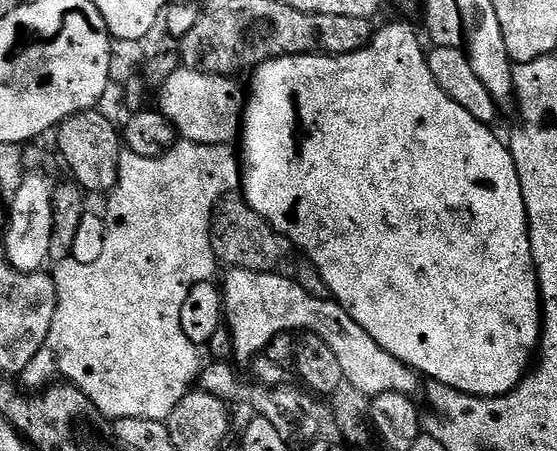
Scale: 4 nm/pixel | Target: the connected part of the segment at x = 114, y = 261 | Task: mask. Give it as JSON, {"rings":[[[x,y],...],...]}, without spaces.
{"rings":[[[181,140],[166,155],[154,159],[142,159],[142,155],[121,152],[118,183],[107,198],[108,213],[103,214],[106,248],[102,250],[101,257],[89,265],[69,259],[55,266],[56,273],[51,274],[52,282],[56,284],[54,323],[50,323],[50,335],[46,335],[46,343],[42,343],[38,355],[34,355],[32,362],[24,369],[22,385],[25,390],[35,390],[36,381],[48,383],[60,378],[82,390],[106,419],[154,419],[167,422],[174,407],[178,407],[178,403],[193,388],[194,382],[202,372],[201,350],[194,343],[190,343],[190,339],[186,339],[186,331],[182,331],[182,303],[186,303],[186,295],[190,295],[195,285],[201,281],[212,281],[216,269],[218,270],[218,262],[212,250],[212,213],[222,197],[241,188],[242,165],[238,160],[237,150],[236,153],[234,150],[235,148],[227,145],[196,145],[192,141]]]}

